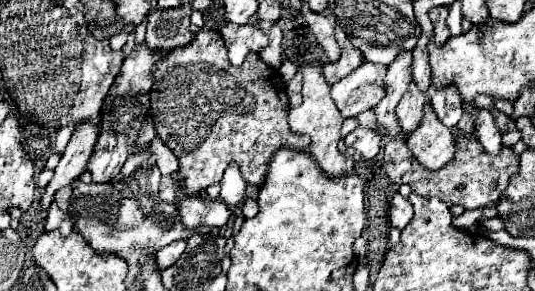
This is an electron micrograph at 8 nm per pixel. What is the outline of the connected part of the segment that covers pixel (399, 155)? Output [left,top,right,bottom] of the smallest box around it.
[384,133,518,209]

